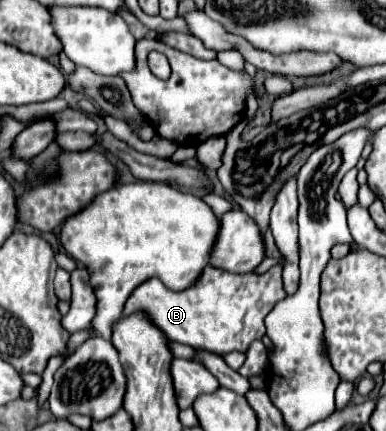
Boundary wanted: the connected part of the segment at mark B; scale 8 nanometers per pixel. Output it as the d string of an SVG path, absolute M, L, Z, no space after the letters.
M274 265L262 275L254 273L230 273L216 267L206 267L202 279L186 291L170 291L158 279L148 279L138 285L124 303L122 315L128 317L142 311L150 321L170 339L194 349L212 351L218 355L230 351L246 351L252 341L262 339L266 333L264 317L272 311L278 299L284 299L282 265Z

